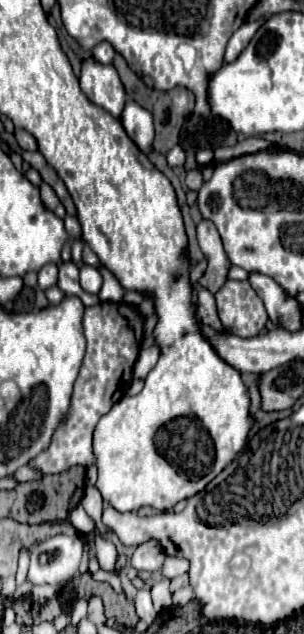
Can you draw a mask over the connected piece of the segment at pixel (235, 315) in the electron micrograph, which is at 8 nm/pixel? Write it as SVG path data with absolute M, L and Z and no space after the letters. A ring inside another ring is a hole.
M227 280L225 286L215 292L215 300L223 328L241 338L261 334L269 320L261 298L249 282L245 288L245 282Z

